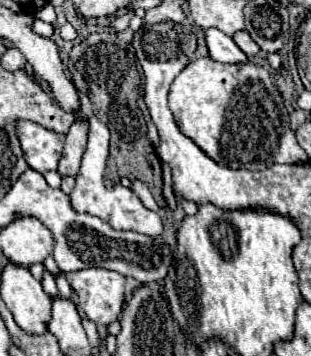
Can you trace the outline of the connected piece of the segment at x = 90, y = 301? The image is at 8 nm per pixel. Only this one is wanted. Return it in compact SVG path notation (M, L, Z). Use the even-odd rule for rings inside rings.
M86 268L66 274L66 280L76 292L78 304L86 312L88 320L110 324L120 316L126 300L126 280L122 274L102 268Z

